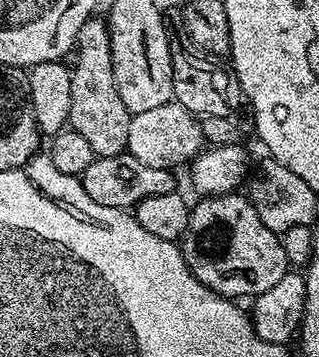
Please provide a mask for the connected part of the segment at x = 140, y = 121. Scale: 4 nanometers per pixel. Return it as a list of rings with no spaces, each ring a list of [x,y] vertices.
[[[168,101],[159,107],[132,114],[127,127],[127,152],[147,163],[147,167],[176,170],[177,165],[188,166],[203,149],[200,120],[177,101]]]

